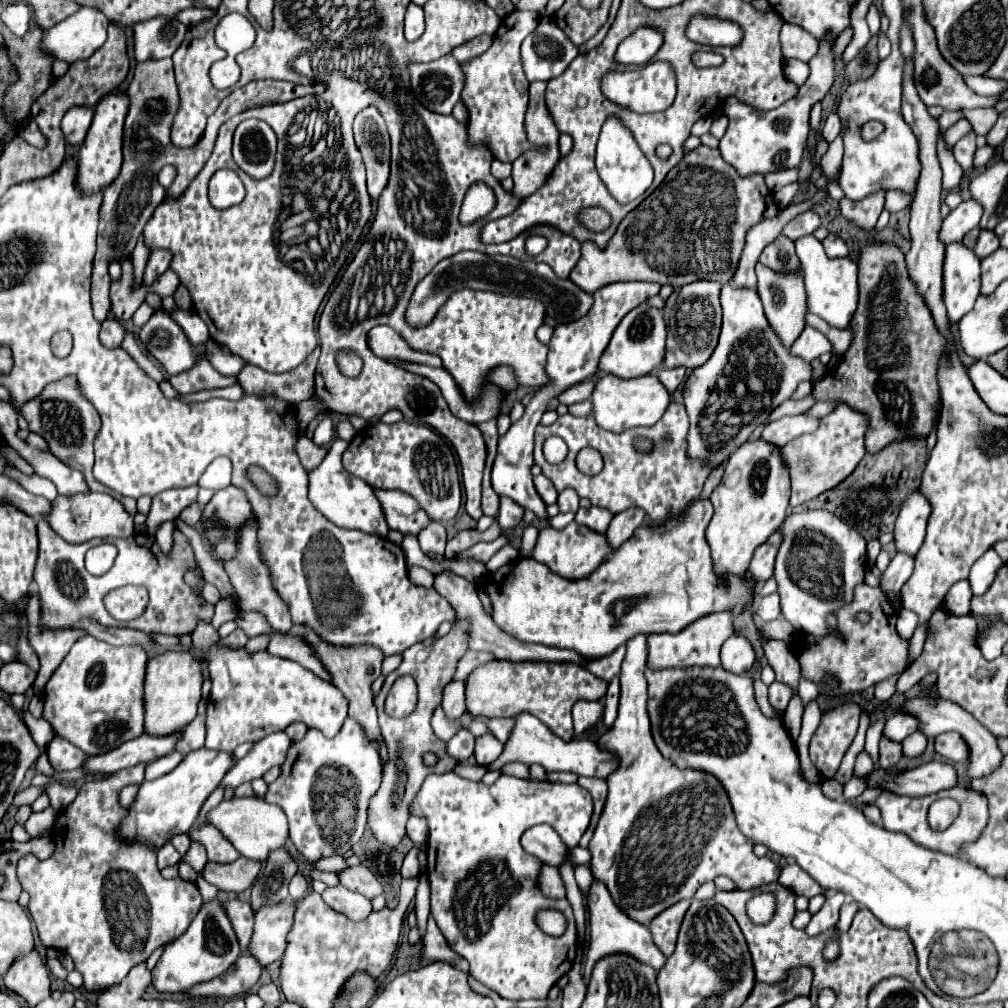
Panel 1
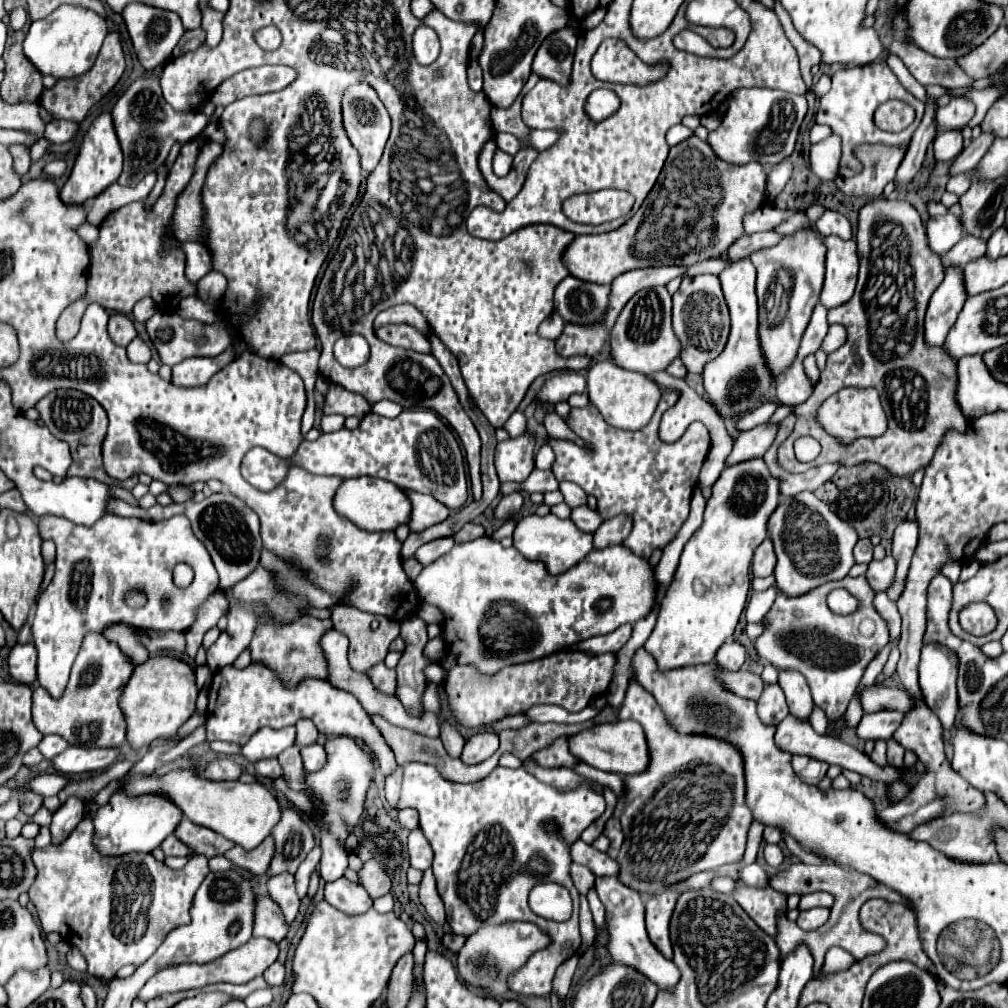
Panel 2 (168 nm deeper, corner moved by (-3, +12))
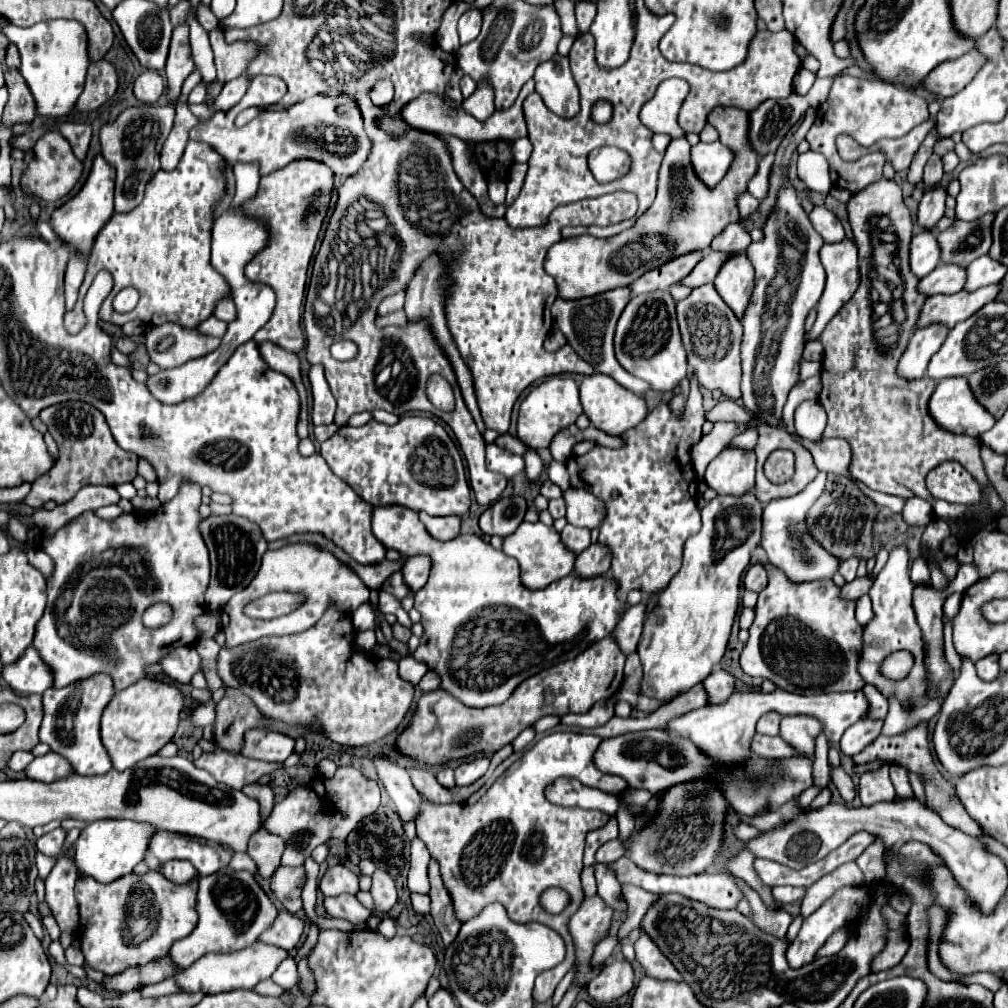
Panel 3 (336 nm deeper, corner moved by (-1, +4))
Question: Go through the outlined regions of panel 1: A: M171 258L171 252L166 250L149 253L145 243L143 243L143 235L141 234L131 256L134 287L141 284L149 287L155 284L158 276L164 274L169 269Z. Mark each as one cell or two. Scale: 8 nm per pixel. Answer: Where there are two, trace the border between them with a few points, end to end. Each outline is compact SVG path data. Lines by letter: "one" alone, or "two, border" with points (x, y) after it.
A: two, border (149, 253), (144, 266), (142, 283)

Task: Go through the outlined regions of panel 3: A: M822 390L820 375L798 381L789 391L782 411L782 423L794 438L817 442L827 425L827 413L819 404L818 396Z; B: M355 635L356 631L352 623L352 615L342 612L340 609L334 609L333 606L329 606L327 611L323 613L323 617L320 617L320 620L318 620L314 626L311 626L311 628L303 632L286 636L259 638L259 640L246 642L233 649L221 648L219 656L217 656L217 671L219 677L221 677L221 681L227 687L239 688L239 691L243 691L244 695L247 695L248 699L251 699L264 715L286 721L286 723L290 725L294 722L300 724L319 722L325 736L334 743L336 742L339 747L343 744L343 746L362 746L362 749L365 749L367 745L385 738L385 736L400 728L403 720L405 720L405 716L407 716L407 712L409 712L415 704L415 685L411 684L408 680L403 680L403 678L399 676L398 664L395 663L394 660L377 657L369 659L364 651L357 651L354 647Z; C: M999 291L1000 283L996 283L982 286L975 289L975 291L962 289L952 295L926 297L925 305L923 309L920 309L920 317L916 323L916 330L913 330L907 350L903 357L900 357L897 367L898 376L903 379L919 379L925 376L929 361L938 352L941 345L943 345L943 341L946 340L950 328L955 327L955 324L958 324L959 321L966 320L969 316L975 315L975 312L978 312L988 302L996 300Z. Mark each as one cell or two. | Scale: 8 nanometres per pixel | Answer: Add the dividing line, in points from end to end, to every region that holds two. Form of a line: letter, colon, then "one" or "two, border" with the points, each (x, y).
A: two, border (817, 399), (804, 399), (796, 406), (793, 412), (793, 427), (797, 437)
B: one
C: two, border (949, 329), (942, 323), (932, 322), (920, 326), (916, 330)

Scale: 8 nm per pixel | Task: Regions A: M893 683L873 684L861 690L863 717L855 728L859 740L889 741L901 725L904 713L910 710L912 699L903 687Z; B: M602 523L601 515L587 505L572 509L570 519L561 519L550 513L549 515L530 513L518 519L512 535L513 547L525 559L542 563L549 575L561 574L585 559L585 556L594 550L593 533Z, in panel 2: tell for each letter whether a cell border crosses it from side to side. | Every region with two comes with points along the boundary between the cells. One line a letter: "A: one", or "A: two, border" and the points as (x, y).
A: two, border (864, 713), (880, 709), (895, 709), (903, 713)
B: two, border (570, 519), (579, 529), (592, 534)

